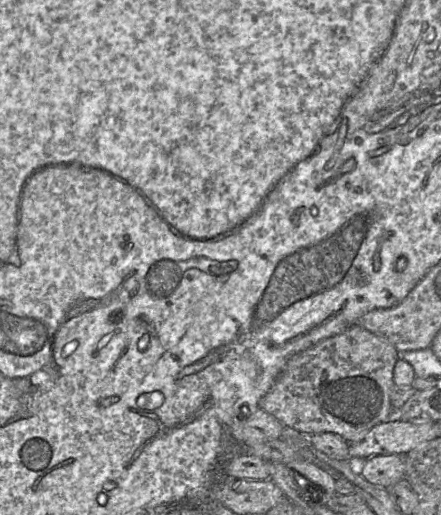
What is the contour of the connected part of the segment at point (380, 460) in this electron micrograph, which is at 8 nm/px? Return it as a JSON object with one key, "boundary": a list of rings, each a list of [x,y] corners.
{"boundary":[[[406,454],[372,457],[366,460],[360,475],[369,483],[387,489],[406,478]]]}

